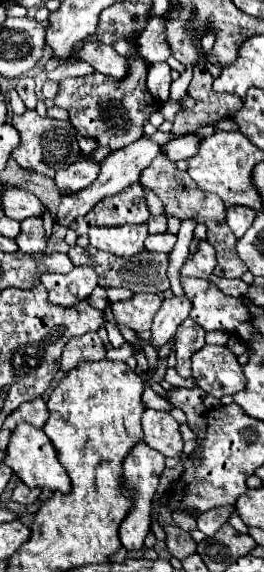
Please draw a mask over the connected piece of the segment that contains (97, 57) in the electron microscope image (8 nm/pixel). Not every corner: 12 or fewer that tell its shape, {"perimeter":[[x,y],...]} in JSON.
{"perimeter":[[84,42],[76,56],[50,58],[46,72],[62,64],[86,62],[96,72],[120,80],[128,62],[112,46]]}

